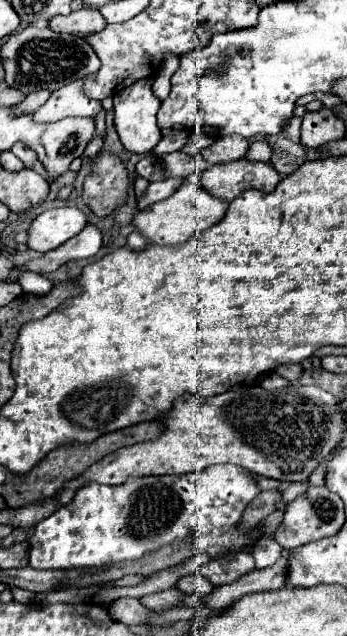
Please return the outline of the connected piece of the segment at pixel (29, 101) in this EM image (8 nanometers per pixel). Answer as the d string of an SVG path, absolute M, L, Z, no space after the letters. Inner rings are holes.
M35 92L35 94L29 94L19 106L17 106L17 112L35 112L39 106L43 106L47 100L49 100L51 92Z

